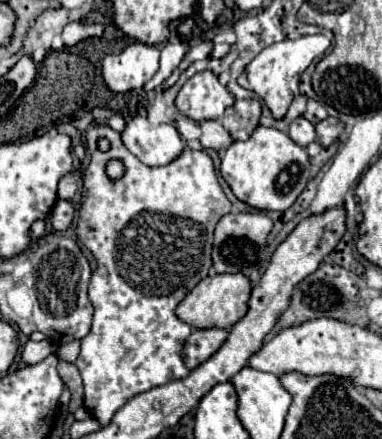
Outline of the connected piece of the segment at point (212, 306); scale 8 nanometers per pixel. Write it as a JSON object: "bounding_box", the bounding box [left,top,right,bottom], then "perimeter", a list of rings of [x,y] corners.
{"bounding_box":[175,274,251,330],"perimeter":[[[217,274],[203,278],[177,306],[175,314],[179,320],[193,328],[225,328],[229,330],[247,312],[247,300],[251,296],[251,282],[239,274]]]}

